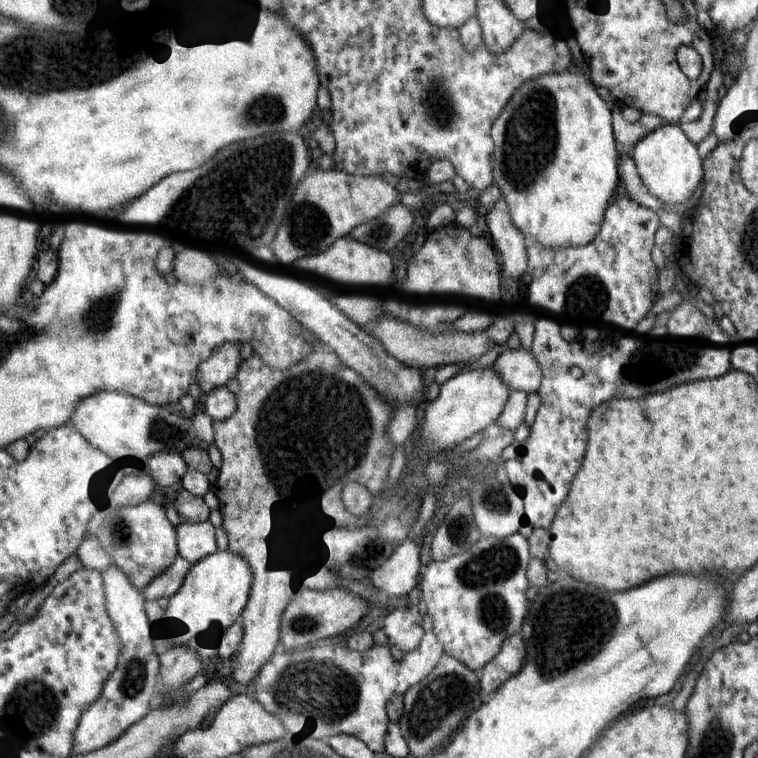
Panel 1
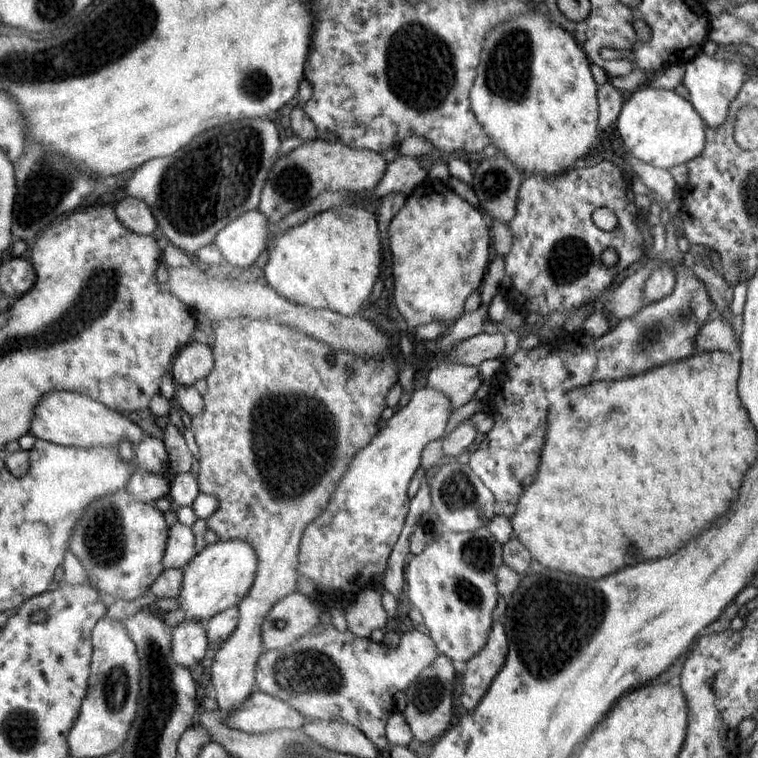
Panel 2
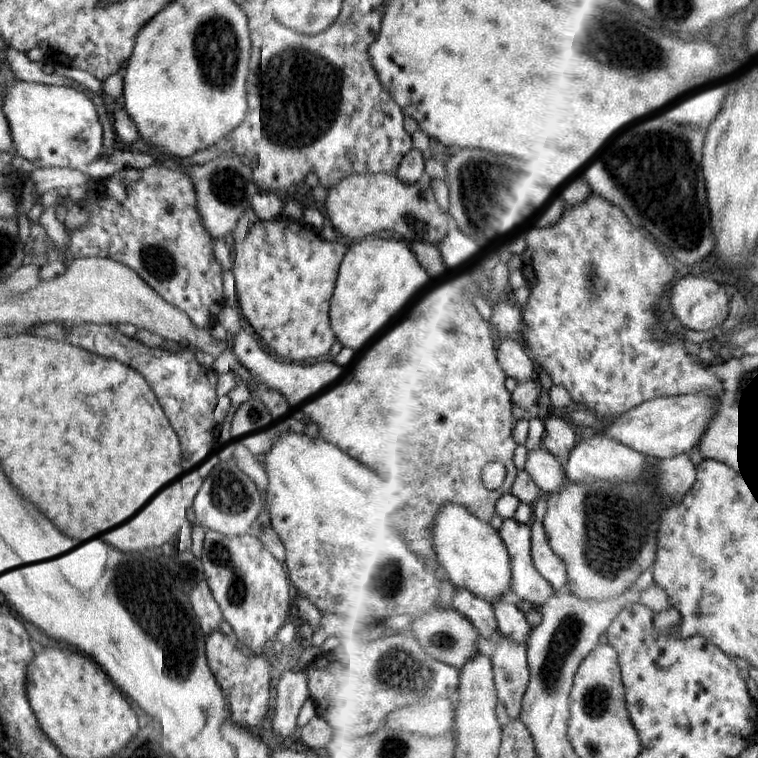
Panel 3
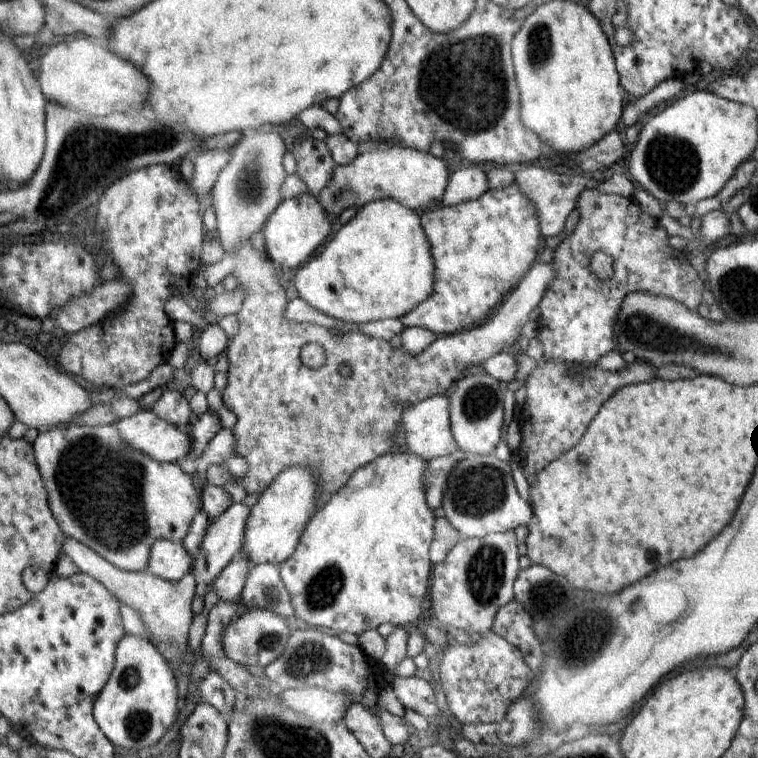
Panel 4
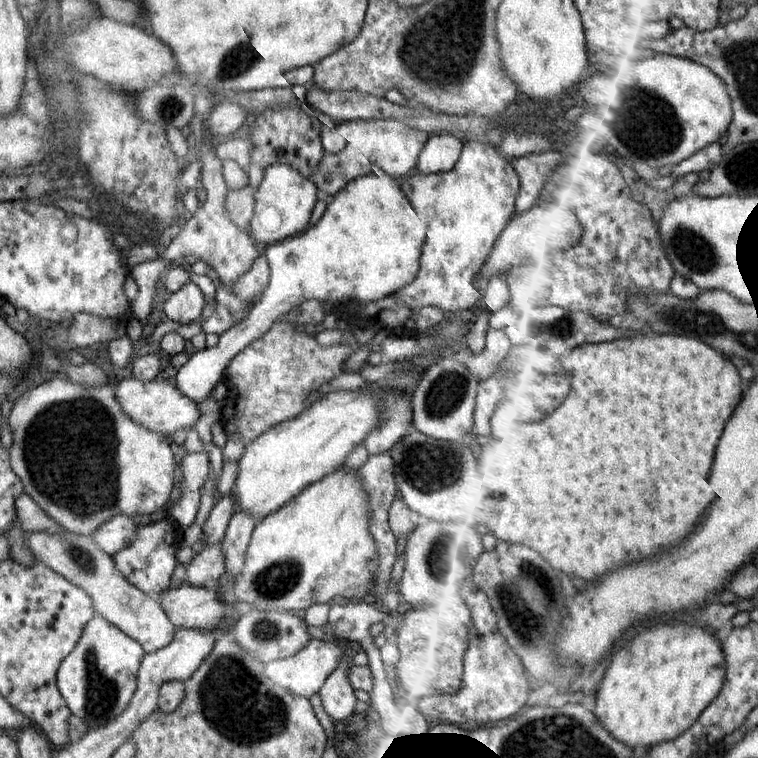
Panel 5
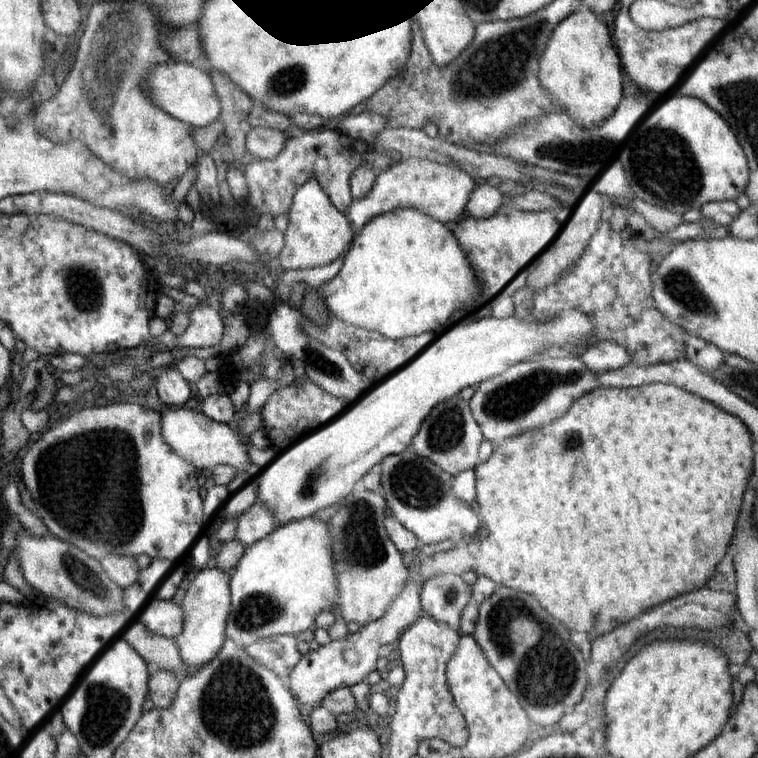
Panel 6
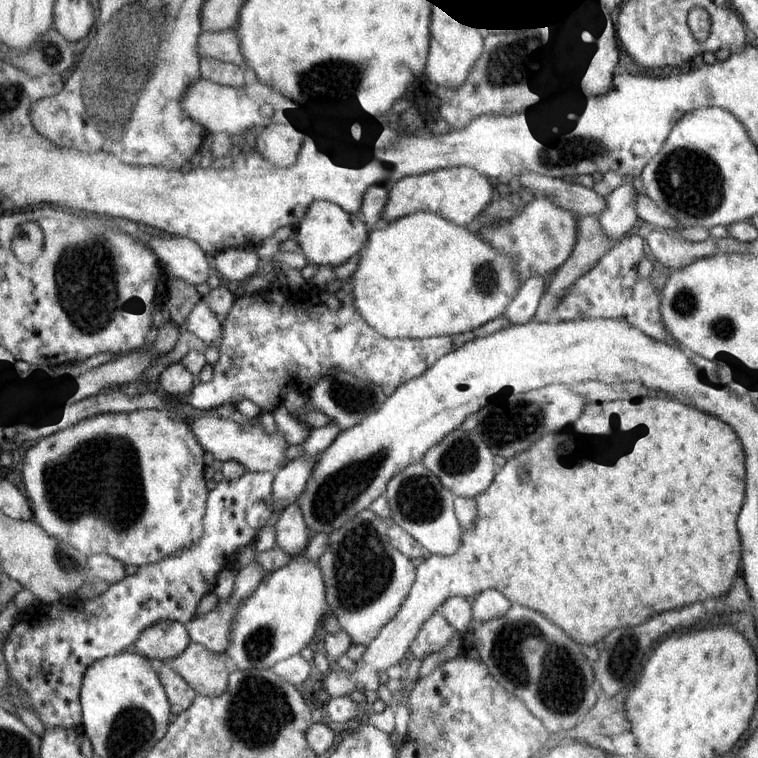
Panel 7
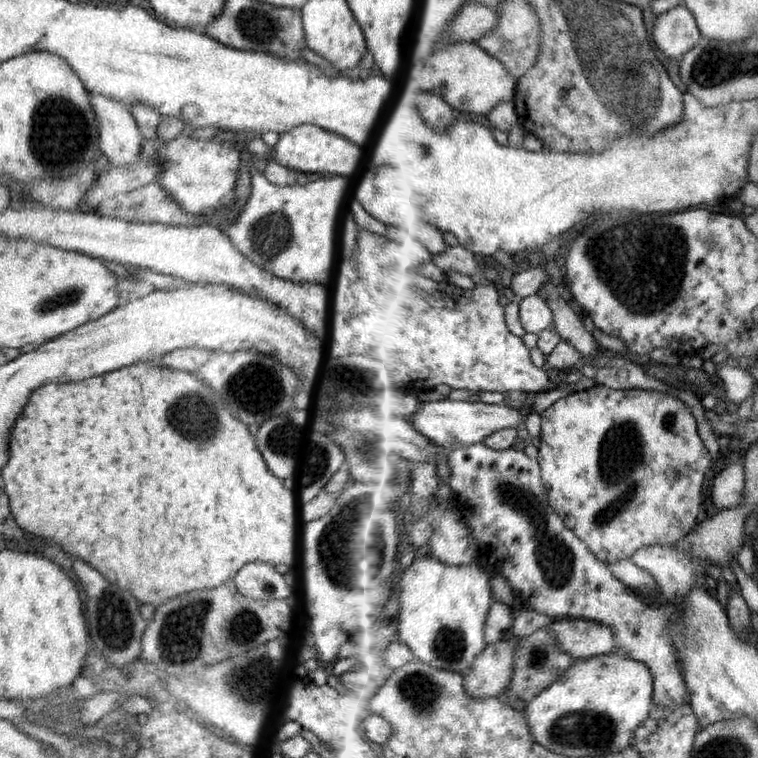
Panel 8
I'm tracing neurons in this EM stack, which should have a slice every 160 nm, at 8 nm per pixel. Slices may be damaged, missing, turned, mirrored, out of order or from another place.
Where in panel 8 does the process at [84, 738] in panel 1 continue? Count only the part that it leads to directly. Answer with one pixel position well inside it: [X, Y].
[583, 717]

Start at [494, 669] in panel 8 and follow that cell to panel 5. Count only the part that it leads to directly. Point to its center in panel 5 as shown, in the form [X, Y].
[79, 558]

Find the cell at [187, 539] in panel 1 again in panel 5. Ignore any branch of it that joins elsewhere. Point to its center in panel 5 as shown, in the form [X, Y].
[116, 534]

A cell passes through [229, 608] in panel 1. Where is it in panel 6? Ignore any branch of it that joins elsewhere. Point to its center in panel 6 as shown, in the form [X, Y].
[315, 469]

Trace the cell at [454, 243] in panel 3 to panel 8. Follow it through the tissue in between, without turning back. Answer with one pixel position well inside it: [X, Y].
[388, 197]

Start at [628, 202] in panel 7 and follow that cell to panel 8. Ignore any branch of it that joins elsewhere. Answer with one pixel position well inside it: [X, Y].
[118, 136]

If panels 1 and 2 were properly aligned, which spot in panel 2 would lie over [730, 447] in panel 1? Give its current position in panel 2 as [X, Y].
[711, 446]

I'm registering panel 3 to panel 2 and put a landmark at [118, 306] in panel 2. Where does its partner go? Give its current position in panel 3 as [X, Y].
[585, 325]

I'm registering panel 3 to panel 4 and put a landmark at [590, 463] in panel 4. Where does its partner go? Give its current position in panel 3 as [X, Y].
[151, 442]

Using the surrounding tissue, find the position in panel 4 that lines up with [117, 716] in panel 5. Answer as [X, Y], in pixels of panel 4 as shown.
[159, 743]

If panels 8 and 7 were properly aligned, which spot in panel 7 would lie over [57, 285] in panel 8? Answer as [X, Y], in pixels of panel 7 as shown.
[699, 299]

